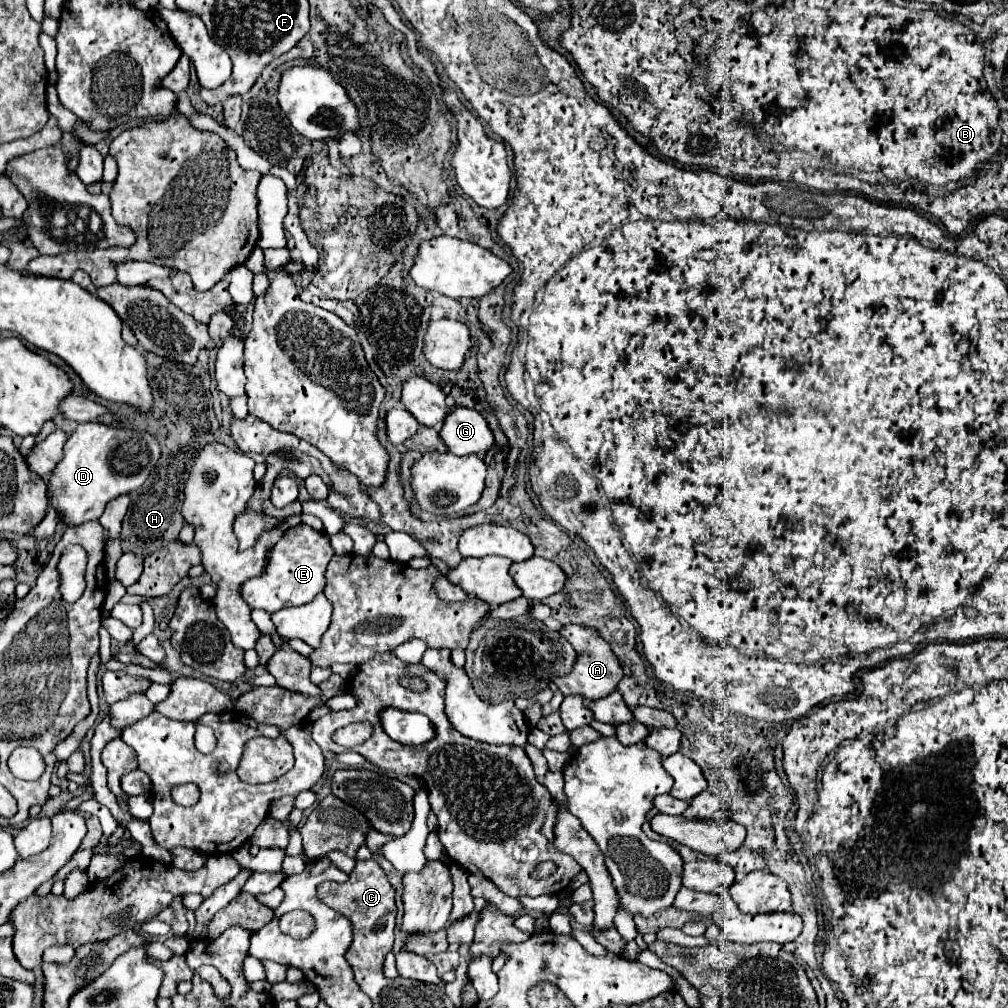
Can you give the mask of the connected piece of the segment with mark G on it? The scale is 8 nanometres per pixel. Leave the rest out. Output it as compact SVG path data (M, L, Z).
M456 407L444 421L440 437L456 455L486 453L494 445L494 435L486 419L468 407Z

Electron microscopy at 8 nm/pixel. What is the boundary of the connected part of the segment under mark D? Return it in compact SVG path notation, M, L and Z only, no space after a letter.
M86 421L76 427L64 447L64 459L50 473L50 499L68 525L94 521L102 515L108 501L120 493L132 493L144 485L160 459L158 439L144 431L108 427L98 421Z

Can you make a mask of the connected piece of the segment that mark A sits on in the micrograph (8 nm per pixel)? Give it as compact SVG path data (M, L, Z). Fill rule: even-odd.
M564 625L560 629L560 635L574 647L578 657L576 657L572 671L568 675L556 679L556 687L564 695L582 695L586 699L599 699L612 693L616 689L616 685L620 683L620 679L624 677L624 673L622 673L620 661L612 653L610 645L594 629L584 627L584 625Z

